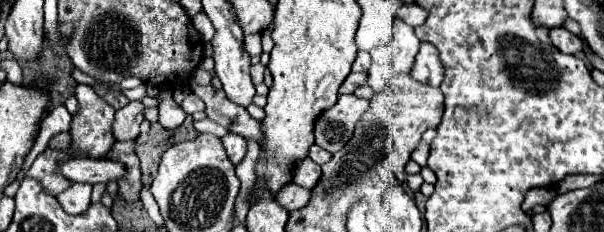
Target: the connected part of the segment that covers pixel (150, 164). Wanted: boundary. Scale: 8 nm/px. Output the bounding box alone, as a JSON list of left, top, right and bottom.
[137,114,199,184]

